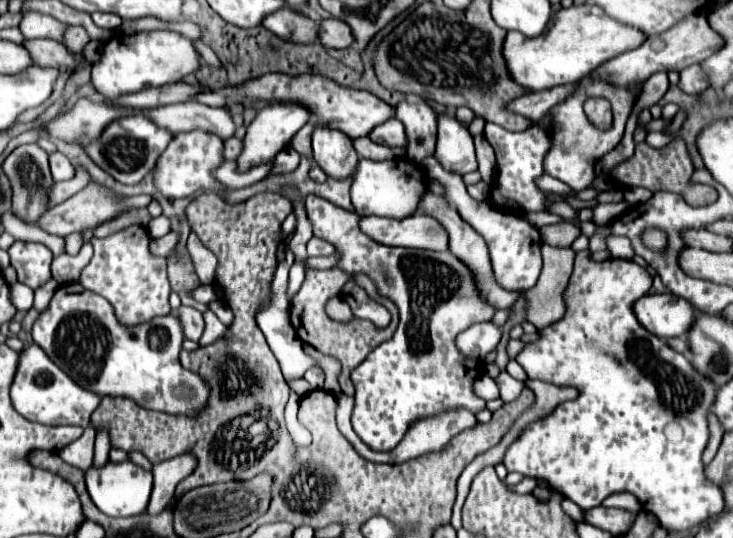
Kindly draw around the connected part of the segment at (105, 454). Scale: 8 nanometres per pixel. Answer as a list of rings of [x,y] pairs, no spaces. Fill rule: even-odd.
[[[97,429],[97,439],[95,439],[95,467],[101,467],[109,461],[109,449],[111,449],[111,443],[109,443],[109,435],[105,429]]]

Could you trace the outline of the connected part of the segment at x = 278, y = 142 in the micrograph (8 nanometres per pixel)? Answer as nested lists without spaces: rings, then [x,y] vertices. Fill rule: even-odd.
[[[267,103],[261,107],[257,117],[247,127],[243,137],[243,151],[237,157],[237,171],[245,171],[245,167],[255,167],[257,163],[269,163],[275,155],[289,147],[293,135],[309,121],[309,111],[297,103]]]

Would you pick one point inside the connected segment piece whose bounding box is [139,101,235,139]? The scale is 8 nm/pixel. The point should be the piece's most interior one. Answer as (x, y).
(178, 117)

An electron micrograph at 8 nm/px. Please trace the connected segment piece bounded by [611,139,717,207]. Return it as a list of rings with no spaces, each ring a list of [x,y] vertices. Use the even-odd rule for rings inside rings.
[[[673,139],[669,145],[665,145],[661,151],[649,147],[647,143],[639,143],[635,147],[635,157],[621,163],[615,167],[611,173],[613,179],[625,187],[645,187],[649,191],[675,191],[685,197],[689,205],[709,205],[717,199],[717,191],[713,187],[703,187],[703,185],[693,185],[689,179],[693,175],[693,163],[689,159],[689,153],[685,149],[685,141]]]

